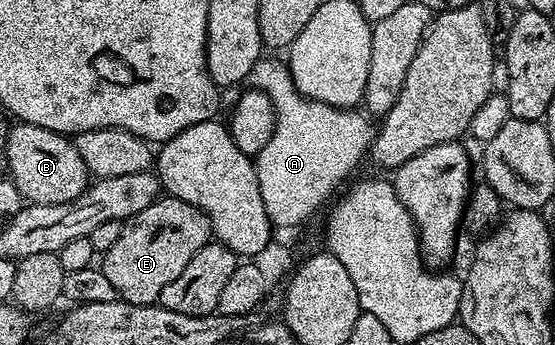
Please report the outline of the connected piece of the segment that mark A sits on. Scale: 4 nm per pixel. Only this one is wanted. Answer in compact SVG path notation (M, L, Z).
M269 56L259 58L248 82L253 89L266 94L274 105L274 131L256 155L264 208L274 226L301 227L305 218L312 217L335 197L334 189L361 164L362 158L364 162L374 140L375 127L370 127L371 119L357 109L341 110L305 98L296 88L285 61L277 62Z

